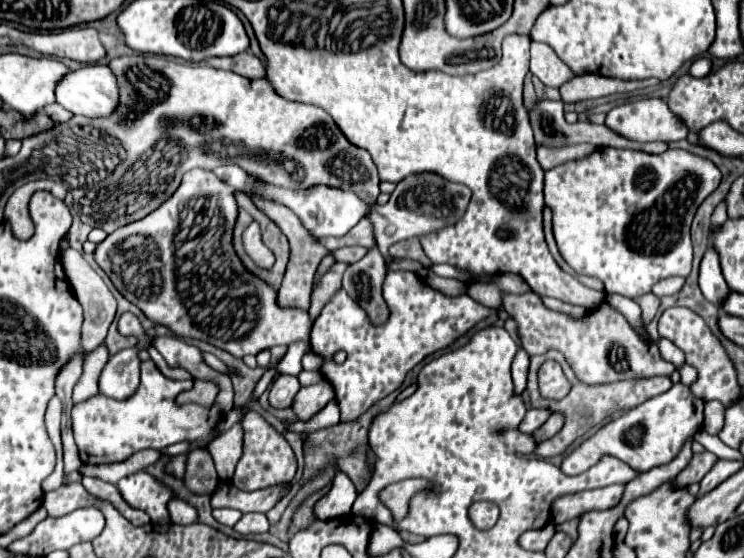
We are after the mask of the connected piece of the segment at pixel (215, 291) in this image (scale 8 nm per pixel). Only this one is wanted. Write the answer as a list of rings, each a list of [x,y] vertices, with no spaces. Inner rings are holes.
[[[189,170],[183,176],[181,186],[175,190],[175,194],[165,200],[157,210],[147,214],[143,220],[131,222],[109,234],[97,246],[95,260],[111,278],[113,286],[151,322],[167,326],[177,336],[205,340],[217,348],[231,352],[237,358],[243,358],[247,354],[257,356],[259,352],[279,344],[289,346],[295,340],[309,340],[313,322],[303,310],[279,308],[277,292],[241,264],[233,248],[233,228],[237,220],[235,194],[237,190],[221,182],[211,170]],[[177,214],[181,214],[181,226],[185,226],[185,234],[177,234]],[[221,214],[225,214],[225,226],[229,226],[229,234],[189,234],[193,226],[209,226],[209,222],[221,222]]]

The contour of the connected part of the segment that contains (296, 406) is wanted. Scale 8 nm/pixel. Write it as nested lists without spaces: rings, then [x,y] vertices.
[[[321,382],[319,386],[301,388],[291,404],[291,410],[297,420],[307,422],[313,418],[329,400],[333,400],[333,388],[327,382]]]

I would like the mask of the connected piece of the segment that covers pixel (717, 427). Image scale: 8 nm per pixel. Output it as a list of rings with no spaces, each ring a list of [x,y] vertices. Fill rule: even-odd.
[[[717,400],[705,402],[705,420],[703,420],[703,430],[709,434],[719,434],[723,428],[723,416],[725,416],[725,406]]]

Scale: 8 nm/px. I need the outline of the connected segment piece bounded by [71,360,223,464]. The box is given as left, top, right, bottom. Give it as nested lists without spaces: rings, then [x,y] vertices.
[[[153,360],[143,362],[143,382],[135,390],[133,396],[127,400],[113,400],[98,394],[95,398],[77,404],[71,411],[72,430],[81,462],[83,464],[111,464],[111,462],[123,462],[135,450],[143,448],[165,448],[175,442],[191,442],[191,450],[206,448],[207,444],[217,436],[217,426],[223,420],[223,412],[219,406],[203,408],[195,402],[189,404],[177,404],[175,398],[191,390],[193,382],[185,380],[169,380],[165,378]]]

